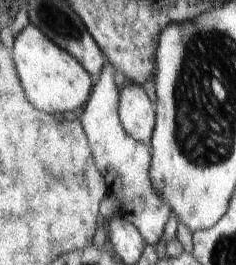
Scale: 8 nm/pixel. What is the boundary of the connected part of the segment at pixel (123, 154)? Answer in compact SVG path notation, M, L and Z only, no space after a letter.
M108 61L104 66L100 81L95 84L91 100L84 107L80 120L87 133L89 144L92 144L92 154L96 158L96 164L110 185L110 193L120 198L122 215L130 217L130 220L143 234L147 244L156 246L162 240L164 228L174 215L174 210L154 188L152 171L150 171L151 150L130 136L120 120L121 90L118 90L114 82L116 72L116 68Z

